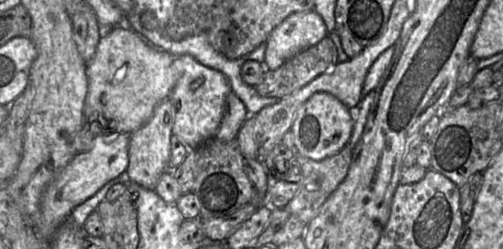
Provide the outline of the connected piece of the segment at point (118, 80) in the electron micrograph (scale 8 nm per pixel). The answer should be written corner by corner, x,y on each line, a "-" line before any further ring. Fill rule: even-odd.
113,26
109,29
108,33
104,35
97,46
94,57
87,63
87,77
88,77
88,93
84,103
85,116
84,119
88,120
92,125
90,129
93,130
95,135
116,135
119,133
131,134
136,130
143,127
152,117
156,106
165,98
170,97
173,88
177,82
177,71
173,65
174,56
164,49
154,49
149,46
143,38
132,29
126,29
121,26

